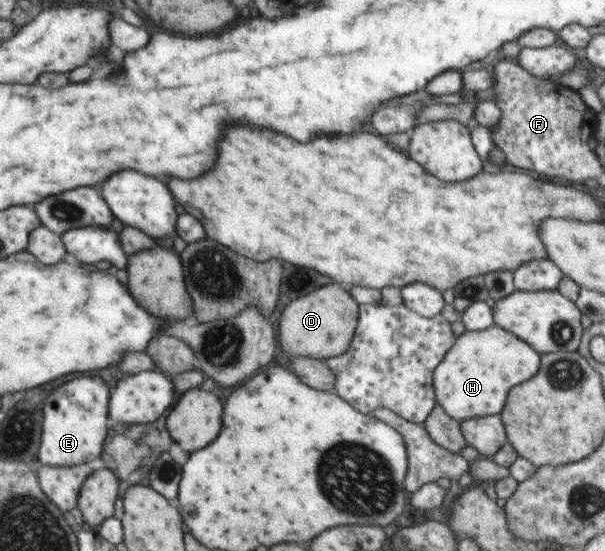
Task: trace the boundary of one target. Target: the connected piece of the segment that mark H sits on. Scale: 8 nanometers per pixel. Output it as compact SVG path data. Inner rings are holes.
M496 325L483 331L464 331L434 371L437 403L448 416L459 422L500 415L511 388L530 380L539 371L540 363L539 352Z

